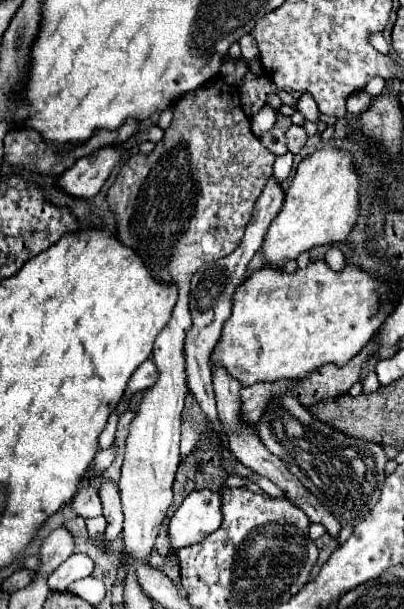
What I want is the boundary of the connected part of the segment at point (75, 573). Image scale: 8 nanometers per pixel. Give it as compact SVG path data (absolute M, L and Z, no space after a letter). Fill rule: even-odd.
M71 555L65 563L61 563L49 577L47 585L51 591L65 591L69 583L79 581L83 577L89 577L93 571L93 561L87 555Z

